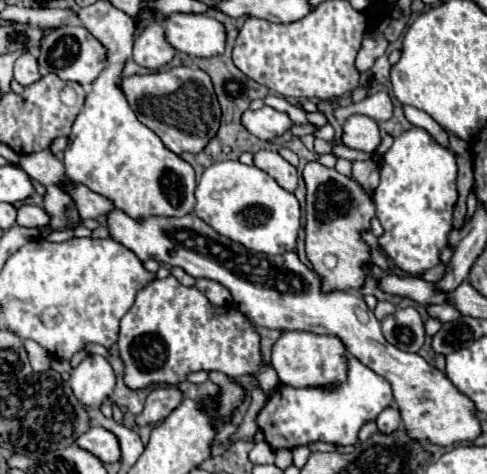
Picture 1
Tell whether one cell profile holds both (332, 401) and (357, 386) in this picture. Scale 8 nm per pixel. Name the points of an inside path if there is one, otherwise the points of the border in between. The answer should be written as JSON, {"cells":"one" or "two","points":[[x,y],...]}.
{"cells":"one","points":[[348,402]]}

